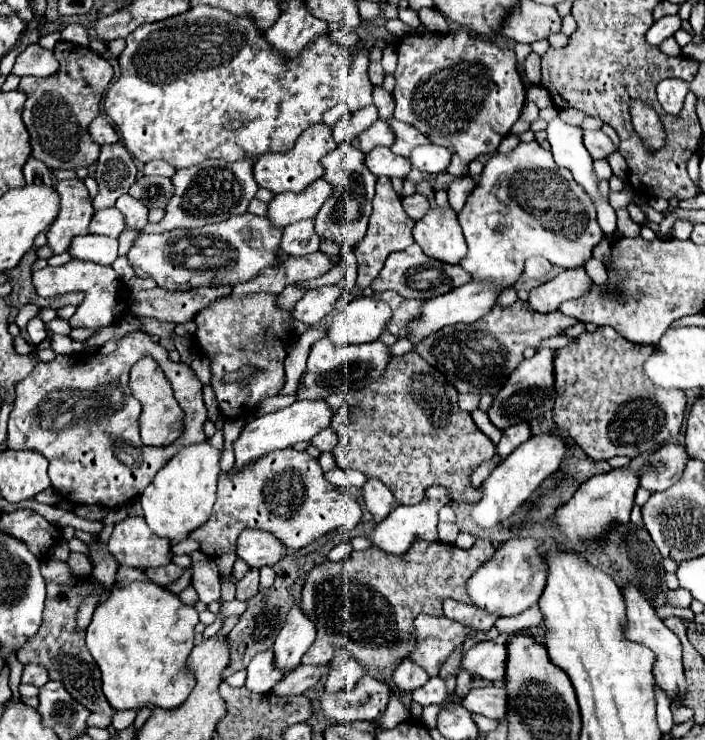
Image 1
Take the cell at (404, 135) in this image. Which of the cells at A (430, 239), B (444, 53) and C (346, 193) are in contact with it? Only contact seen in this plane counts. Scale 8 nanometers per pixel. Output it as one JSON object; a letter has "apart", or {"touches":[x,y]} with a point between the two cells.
{"A":"apart","B":{"touches":[413,127]},"C":"apart"}

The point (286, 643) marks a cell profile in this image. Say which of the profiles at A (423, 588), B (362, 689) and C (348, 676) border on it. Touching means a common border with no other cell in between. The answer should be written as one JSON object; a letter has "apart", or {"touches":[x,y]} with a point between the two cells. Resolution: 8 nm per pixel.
{"A":{"touches":[315,629]},"B":"apart","C":"apart"}

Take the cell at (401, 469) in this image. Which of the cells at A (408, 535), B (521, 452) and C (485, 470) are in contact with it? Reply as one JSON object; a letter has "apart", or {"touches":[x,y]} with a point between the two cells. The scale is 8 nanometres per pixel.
{"A":{"touches":[424,493]},"B":{"touches":[479,496]},"C":{"touches":[473,471]}}

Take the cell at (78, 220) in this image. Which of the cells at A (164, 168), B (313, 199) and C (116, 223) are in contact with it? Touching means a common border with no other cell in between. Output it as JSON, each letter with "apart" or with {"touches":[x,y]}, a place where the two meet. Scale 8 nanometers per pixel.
{"A":"apart","B":"apart","C":{"touches":[90,221]}}

